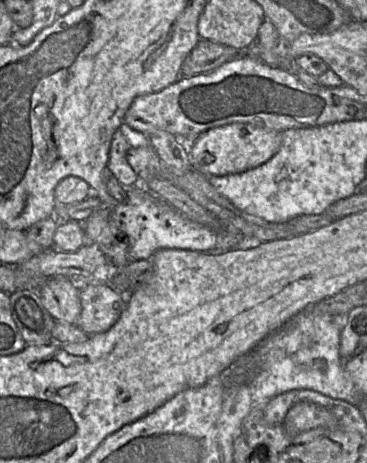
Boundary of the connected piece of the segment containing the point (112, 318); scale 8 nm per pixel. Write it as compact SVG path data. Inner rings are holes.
M91 283L80 290L81 313L76 322L88 335L109 330L126 306L126 295L109 283Z

